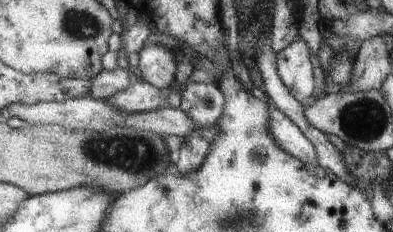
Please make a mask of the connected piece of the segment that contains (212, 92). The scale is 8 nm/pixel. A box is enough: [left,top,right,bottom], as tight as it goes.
[178,82,224,129]

